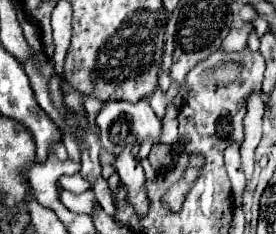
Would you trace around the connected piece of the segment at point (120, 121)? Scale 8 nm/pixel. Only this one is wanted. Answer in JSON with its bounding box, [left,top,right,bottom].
[96,99,160,153]

